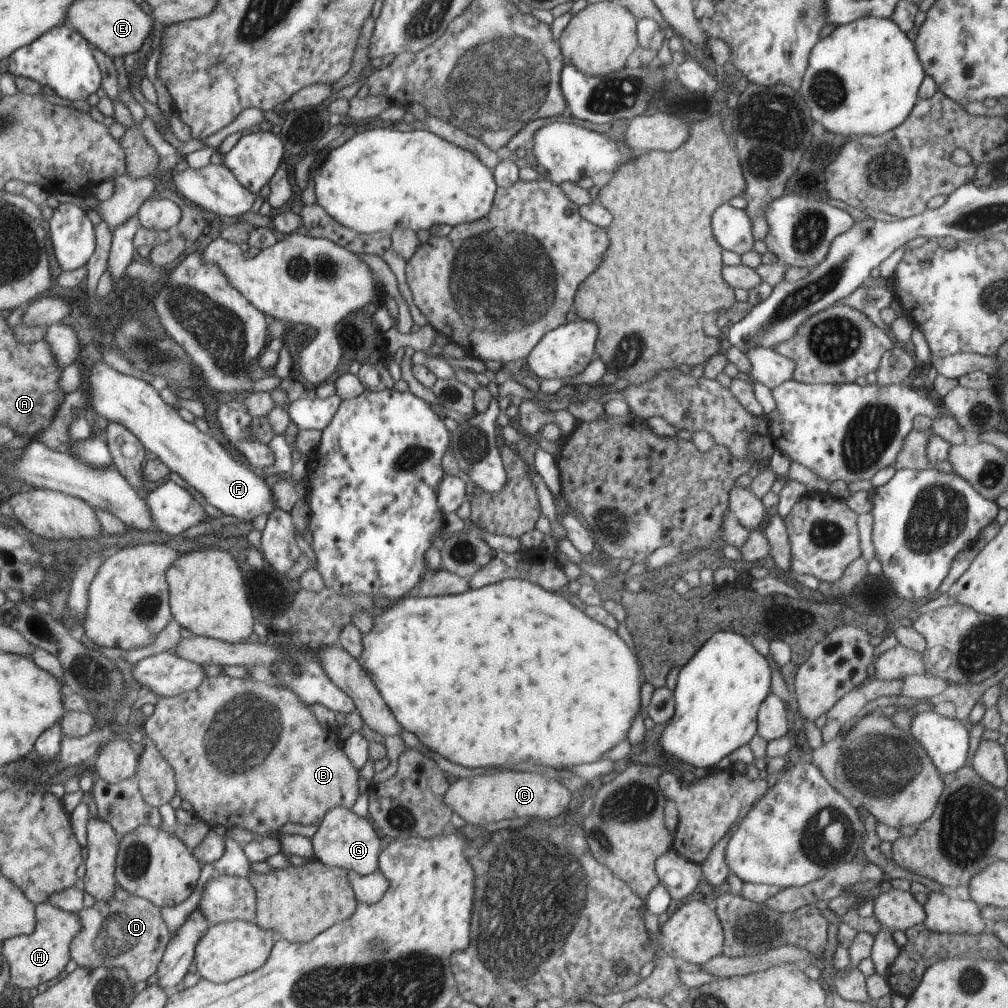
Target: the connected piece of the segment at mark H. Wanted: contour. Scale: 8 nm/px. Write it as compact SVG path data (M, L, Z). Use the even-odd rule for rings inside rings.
M46 901L38 905L36 930L29 935L20 935L3 943L3 955L11 964L11 985L17 990L28 989L34 992L40 984L51 984L70 962L68 948L82 930L82 920L76 913L61 909Z

